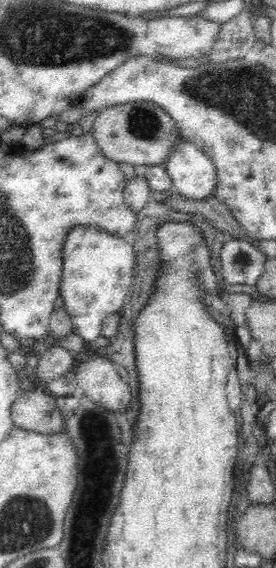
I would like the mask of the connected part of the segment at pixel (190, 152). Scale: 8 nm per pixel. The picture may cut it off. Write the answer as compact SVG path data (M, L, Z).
M177 139L163 165L171 178L169 192L189 199L205 199L213 194L217 183L213 160L199 151L195 144Z

